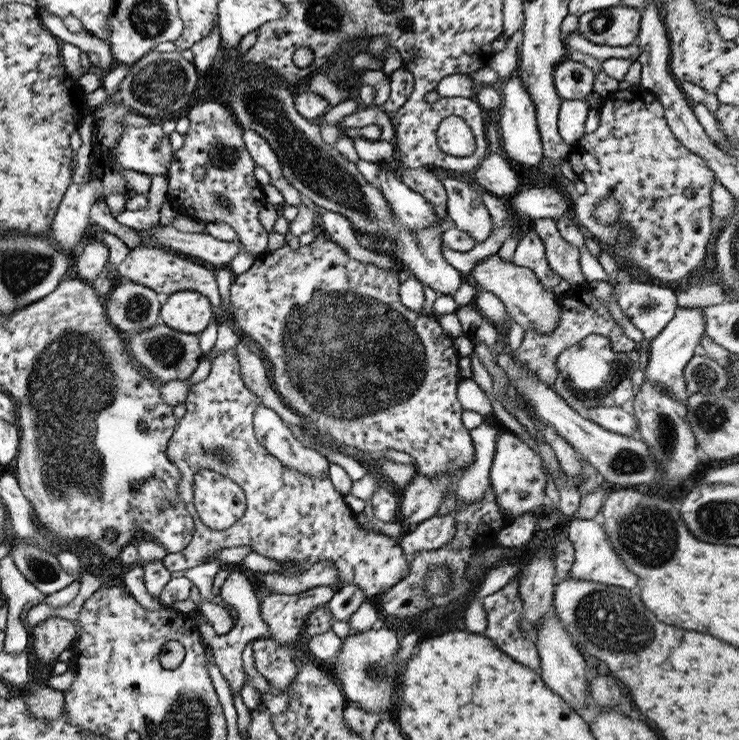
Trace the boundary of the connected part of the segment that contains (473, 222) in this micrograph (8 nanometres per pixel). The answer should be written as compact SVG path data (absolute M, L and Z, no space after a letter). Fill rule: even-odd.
M455 175L441 179L440 184L445 195L447 217L451 218L454 227L461 232L467 232L478 244L485 240L494 228L491 215L481 204L480 197L472 189L469 189L467 184L459 182Z

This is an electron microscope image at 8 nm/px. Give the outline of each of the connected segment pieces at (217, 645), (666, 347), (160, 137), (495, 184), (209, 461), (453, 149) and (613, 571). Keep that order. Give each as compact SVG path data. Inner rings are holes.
M230 568L228 578L219 586L218 598L221 598L221 601L232 609L234 613L233 627L231 627L231 630L227 634L219 635L213 632L213 628L206 621L201 621L197 625L197 632L201 636L201 642L211 648L210 653L215 662L214 666L225 680L227 686L229 686L231 697L245 683L244 673L242 672L242 650L247 646L247 643L252 642L254 639L262 638L267 634L267 626L263 624L263 620L261 620L258 614L258 603L253 590L253 581L248 580L241 572Z
M677 307L673 317L669 319L665 328L649 344L649 358L647 366L643 370L645 381L651 381L669 389L671 397L685 406L687 396L684 393L685 380L683 380L684 366L687 361L699 351L700 340L704 334L705 319L703 319L703 308L699 307Z
M160 125L127 126L118 138L113 147L113 158L121 169L135 170L148 176L167 173L173 150Z
M489 124L484 132L488 143L487 154L472 172L472 177L484 192L502 197L517 192L523 179L520 170L512 164L505 163L499 155L501 150L497 138L497 125Z
M233 347L217 353L213 361L210 362L209 373L204 379L193 385L188 385L188 392L182 402L185 406L185 414L173 427L173 432L167 441L167 460L179 470L179 489L177 498L183 502L185 510L191 516L195 526L189 544L180 552L166 554L162 559L163 567L169 572L185 571L195 566L200 566L206 559L213 557L225 548L235 546L249 546L260 556L284 562L298 562L298 564L310 565L317 561L333 561L338 572L338 586L333 586L333 590L352 585L359 587L363 595L374 597L383 594L391 586L403 580L407 576L408 561L398 545L398 540L381 533L366 532L358 526L354 512L349 510L345 501L332 486L328 478L318 479L297 473L295 469L286 468L269 454L267 450L257 442L252 427L252 416L254 408L261 404L259 397L245 387L241 375L239 375L239 361L237 353ZM197 470L213 470L233 482L237 483L243 491L246 507L241 517L226 530L213 531L206 529L203 522L193 506L193 473Z
M455 116L443 118L436 131L437 146L454 157L468 157L473 154L475 142L463 120Z
M571 518L571 520L564 520L560 529L566 535L573 548L574 561L566 574L568 578L573 578L573 580L589 580L589 582L599 582L599 584L619 586L624 589L633 588L633 584L637 584L635 574L631 574L623 566L623 562L619 561L614 554L615 552L613 552L611 544L605 539L601 524L597 518L589 520Z

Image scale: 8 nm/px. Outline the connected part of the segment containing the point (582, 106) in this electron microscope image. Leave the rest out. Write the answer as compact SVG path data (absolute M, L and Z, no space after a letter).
M561 100L556 119L558 135L566 142L575 144L584 134L584 123L588 112L585 102Z

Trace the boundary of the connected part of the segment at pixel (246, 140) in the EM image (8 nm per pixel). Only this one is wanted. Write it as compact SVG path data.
M243 129L242 139L243 145L245 145L245 149L247 149L254 164L267 172L269 176L268 184L282 195L284 204L297 207L299 203L303 202L304 199L297 193L297 190L290 186L289 182L283 177L279 160L277 160L273 149L267 144L265 138L261 138L253 130Z

